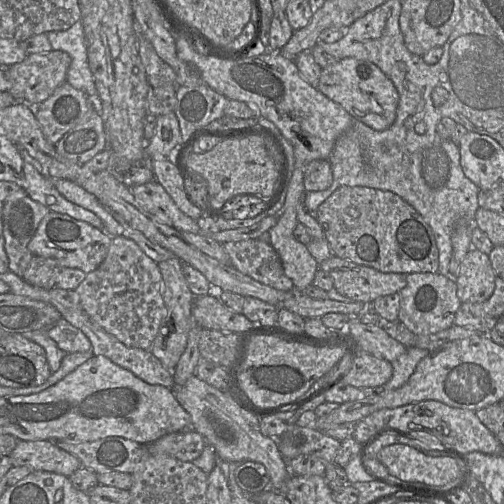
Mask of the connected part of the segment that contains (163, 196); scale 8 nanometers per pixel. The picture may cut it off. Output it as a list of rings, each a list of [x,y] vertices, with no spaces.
[[[157,180],[129,188],[138,204],[161,223],[179,232],[201,233],[197,220],[184,214]]]

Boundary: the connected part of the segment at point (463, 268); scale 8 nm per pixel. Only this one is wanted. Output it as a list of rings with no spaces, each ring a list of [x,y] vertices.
[[[471,248],[455,276],[457,295],[464,302],[483,302],[494,292],[496,273],[487,254]]]

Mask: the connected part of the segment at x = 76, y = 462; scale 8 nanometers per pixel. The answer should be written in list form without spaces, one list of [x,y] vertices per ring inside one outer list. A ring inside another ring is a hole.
[[[49,440],[19,441],[10,454],[12,466],[48,471],[70,477],[82,467],[80,460]]]

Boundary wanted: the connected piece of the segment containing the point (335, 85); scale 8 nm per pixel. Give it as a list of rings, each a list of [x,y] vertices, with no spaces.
[[[344,58],[322,68],[318,90],[341,105],[355,121],[361,121],[374,130],[387,130],[396,119],[399,101],[397,89],[393,82],[369,61]]]

